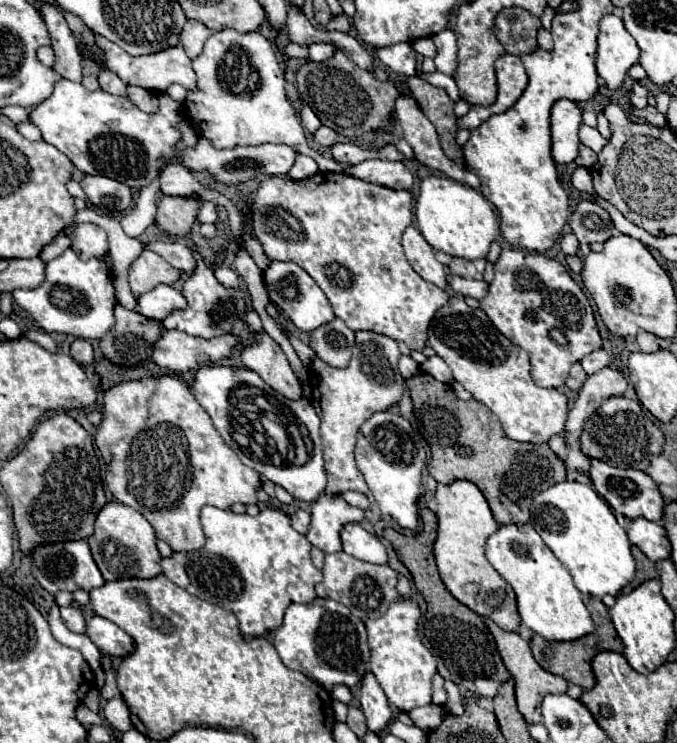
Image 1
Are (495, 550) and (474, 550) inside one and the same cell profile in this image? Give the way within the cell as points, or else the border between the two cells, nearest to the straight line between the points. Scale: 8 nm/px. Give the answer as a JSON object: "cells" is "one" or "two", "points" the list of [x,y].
{"cells":"two","points":[[501,525],[500,529],[488,538],[485,553],[488,562],[492,564],[496,572],[510,584],[512,590],[516,593],[516,601]]}

